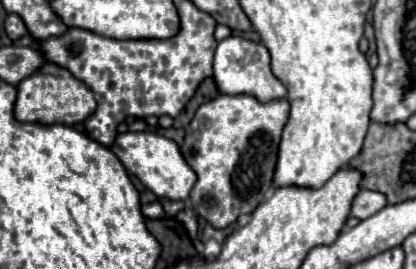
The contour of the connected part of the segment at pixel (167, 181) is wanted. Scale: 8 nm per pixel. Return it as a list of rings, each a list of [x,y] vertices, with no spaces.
[[[127,131],[119,133],[109,149],[117,155],[123,167],[131,175],[135,175],[147,189],[151,189],[157,197],[165,197],[169,201],[183,201],[189,197],[191,187],[195,185],[195,173],[191,171],[191,167],[187,167],[175,141],[149,131]]]

